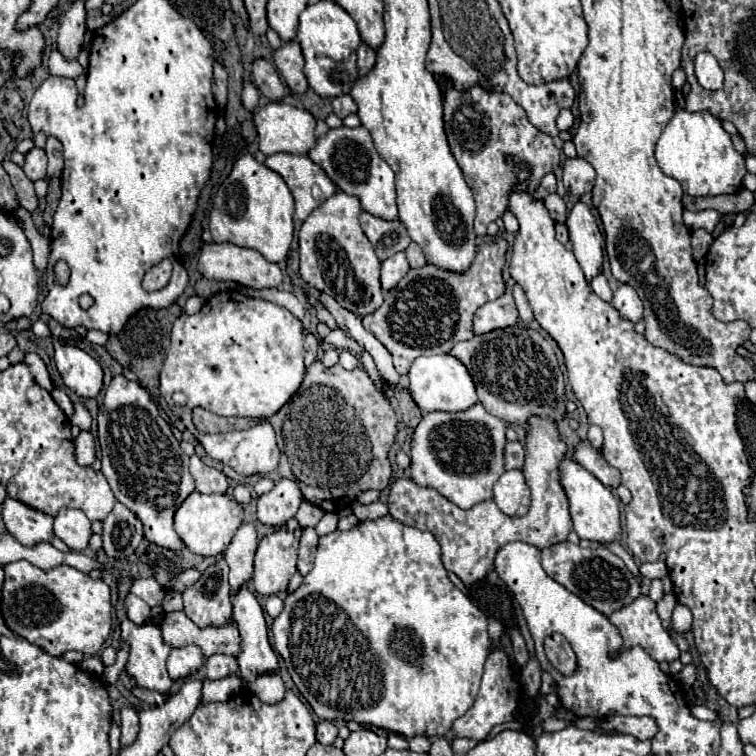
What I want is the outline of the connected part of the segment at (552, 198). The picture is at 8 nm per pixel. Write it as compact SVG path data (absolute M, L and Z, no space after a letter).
M548 194L544 198L544 204L546 204L546 208L550 212L550 218L554 222L558 222L558 224L566 222L566 204L564 204L564 200L558 194Z

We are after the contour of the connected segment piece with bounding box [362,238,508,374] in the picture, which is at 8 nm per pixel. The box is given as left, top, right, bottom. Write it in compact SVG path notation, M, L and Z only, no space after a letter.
M504 238L478 244L476 258L466 272L442 270L432 264L426 264L420 270L410 270L396 288L386 292L384 304L374 314L362 318L364 328L390 350L400 374L406 374L418 356L446 354L454 344L474 336L474 312L504 292L502 268L506 262L506 250L508 242Z

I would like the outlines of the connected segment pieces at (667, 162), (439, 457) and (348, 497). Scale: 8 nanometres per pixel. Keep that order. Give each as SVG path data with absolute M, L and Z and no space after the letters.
M678 110L656 144L656 160L662 172L678 180L682 190L690 196L734 194L746 174L744 158L734 150L732 138L722 128L722 122L710 112Z
M480 402L464 412L428 412L412 434L412 480L436 488L460 508L472 508L492 498L492 486L502 476L506 422L492 416Z
M314 362L298 392L270 418L282 452L280 464L266 478L296 480L304 498L324 512L348 508L364 490L384 490L392 478L388 450L396 436L396 416L390 402L376 390L362 368L326 368Z

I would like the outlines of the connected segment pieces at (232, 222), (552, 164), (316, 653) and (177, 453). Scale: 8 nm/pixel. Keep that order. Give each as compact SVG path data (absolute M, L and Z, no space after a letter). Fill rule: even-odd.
M252 156L236 160L230 176L220 184L212 210L210 210L210 234L216 244L236 244L242 248L258 250L268 262L282 262L288 258L288 250L294 238L294 198L276 172L256 162Z
M480 84L464 90L448 88L444 94L444 124L452 154L464 172L466 184L474 192L476 236L484 236L486 226L508 210L510 194L520 182L518 174L524 168L530 174L526 190L532 192L540 186L548 172L554 172L560 166L560 152L552 138L534 128L526 112L504 92L488 90Z
M384 516L378 520L366 520L354 526L348 532L336 530L334 534L322 536L318 550L316 550L316 560L314 568L310 574L304 576L304 582L300 588L292 594L286 596L284 600L284 610L272 624L272 634L274 634L274 648L282 656L296 688L300 694L308 700L312 710L322 718L322 720L356 720L358 724L372 724L384 730L398 732L406 738L412 736L428 736L428 738L438 738L446 736L454 724L456 718L464 716L478 694L480 680L484 674L484 662L488 658L488 648L490 648L490 638L488 638L488 618L484 612L470 602L470 598L458 590L446 576L446 570L440 560L440 546L436 538L430 532L422 532L418 528L406 526L396 522L392 516ZM342 612L348 616L348 620L342 620Z
M114 376L112 382L110 382L110 386L106 388L106 394L104 394L104 408L106 408L108 412L98 412L98 440L100 440L100 446L102 446L102 474L106 476L106 480L108 480L110 488L112 488L116 500L118 500L120 504L124 504L128 510L132 510L132 512L138 516L138 520L140 520L142 526L144 526L144 538L146 538L146 540L152 542L152 544L156 544L156 546L162 546L162 548L180 552L180 550L184 548L184 544L182 544L180 536L178 536L176 530L174 530L174 514L176 514L176 510L180 508L180 504L194 492L194 480L192 480L192 476L190 476L190 472L188 472L188 456L180 450L178 440L176 440L176 438L172 436L172 432L170 432L170 426L160 418L154 400L150 398L148 390L142 388L140 384L130 382L130 380L126 380L124 376Z

